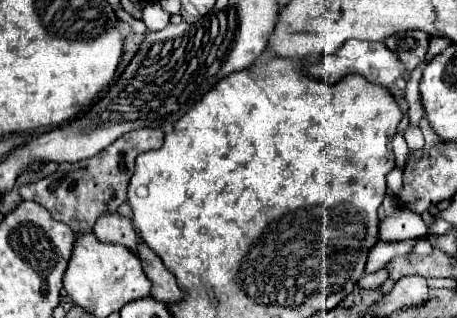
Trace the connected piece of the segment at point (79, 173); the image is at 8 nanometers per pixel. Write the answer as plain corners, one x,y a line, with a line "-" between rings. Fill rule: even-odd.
138,129
134,133
126,133
120,139
116,139
112,145
108,145
102,153
86,161
62,163
50,177
36,183
20,185
18,193
22,199
30,199
46,207
54,219
70,225
72,231
92,233
94,221
102,213
114,213
126,201
126,189
134,173
136,157
146,151
160,149
162,143
164,143
162,129

